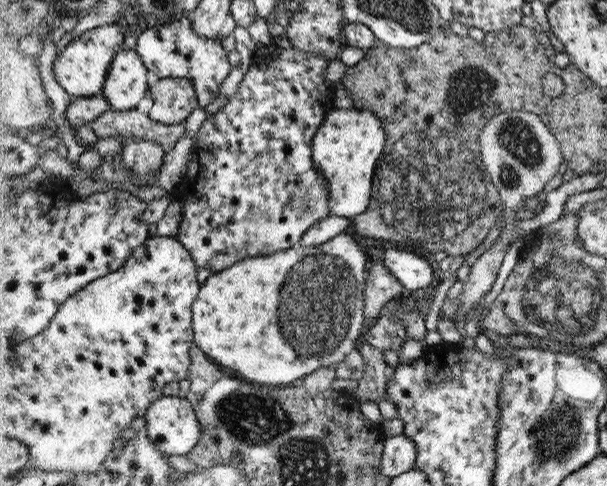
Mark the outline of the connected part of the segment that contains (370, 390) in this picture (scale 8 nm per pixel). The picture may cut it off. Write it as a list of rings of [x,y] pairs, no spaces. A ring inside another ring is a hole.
[[[361,338],[356,341],[356,348],[362,355],[366,363],[362,379],[359,381],[359,387],[351,392],[351,395],[357,397],[359,401],[378,401],[378,399],[388,399],[386,392],[386,383],[388,382],[388,368],[384,360],[384,355],[379,349],[371,347]]]

